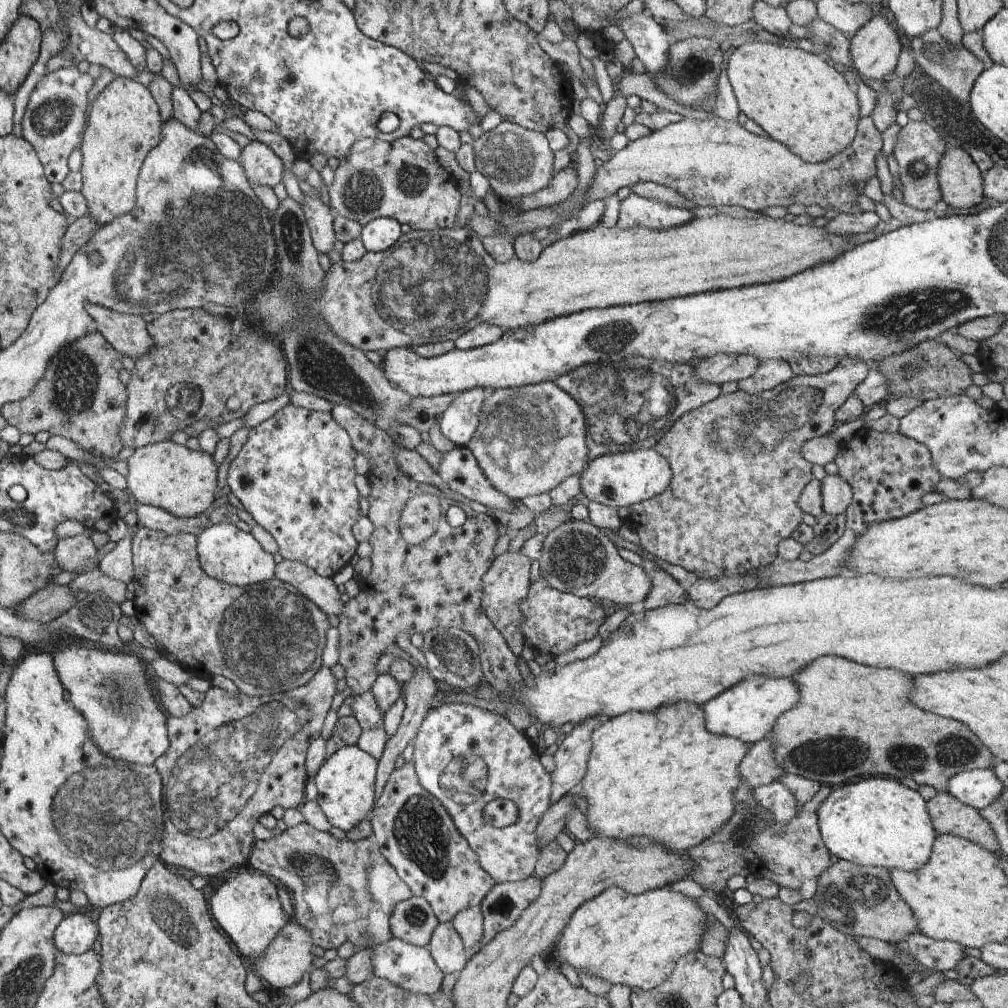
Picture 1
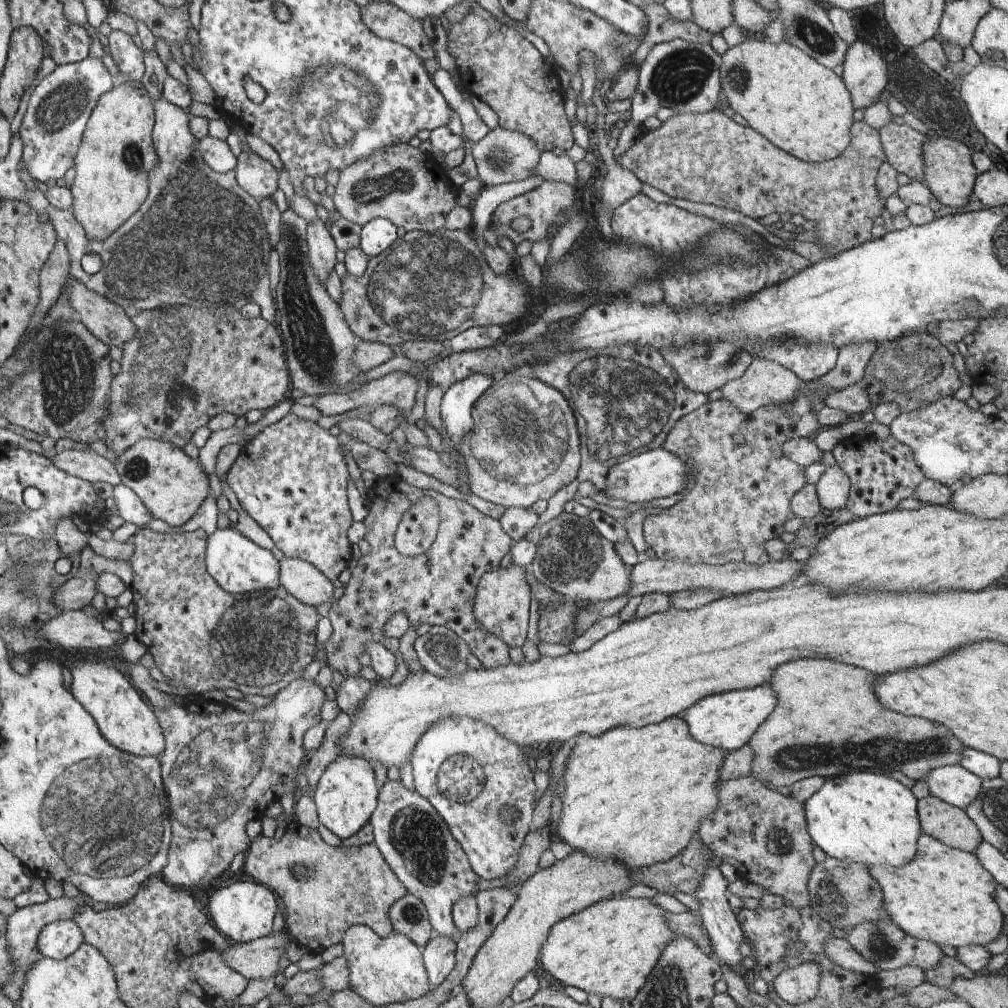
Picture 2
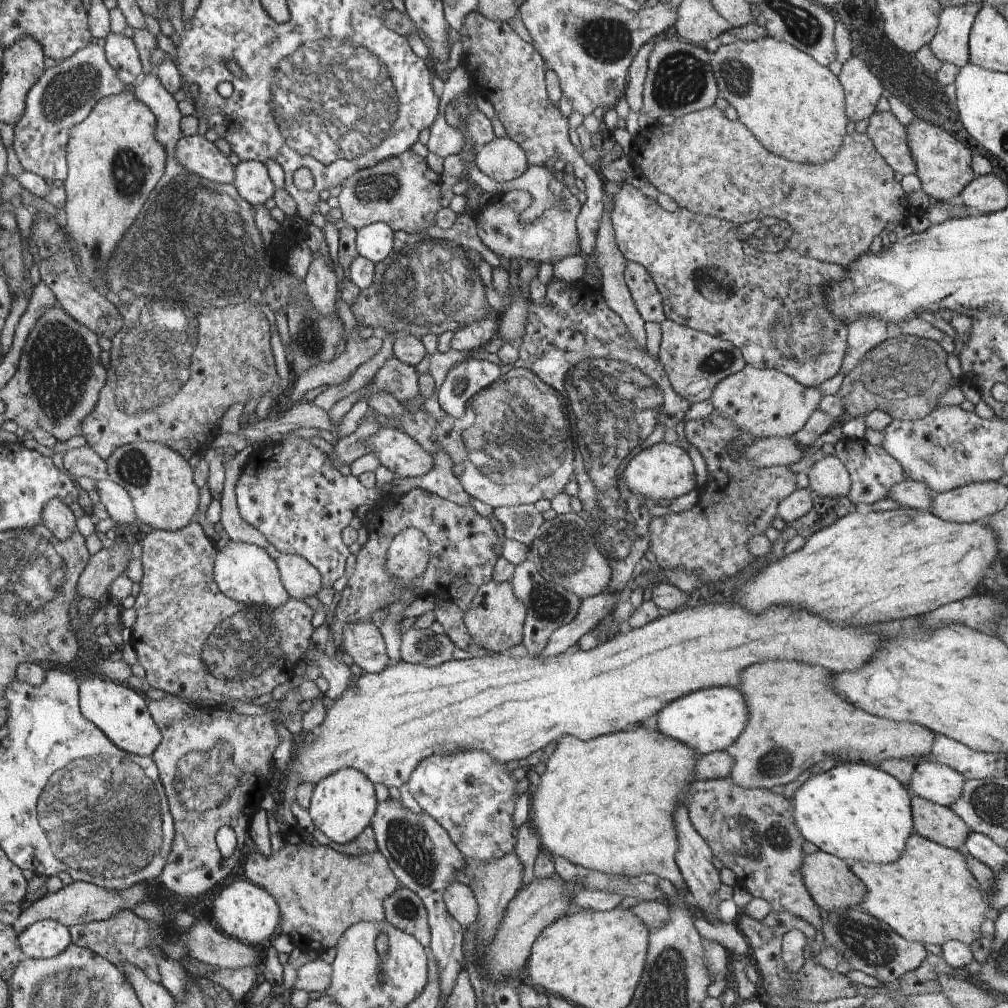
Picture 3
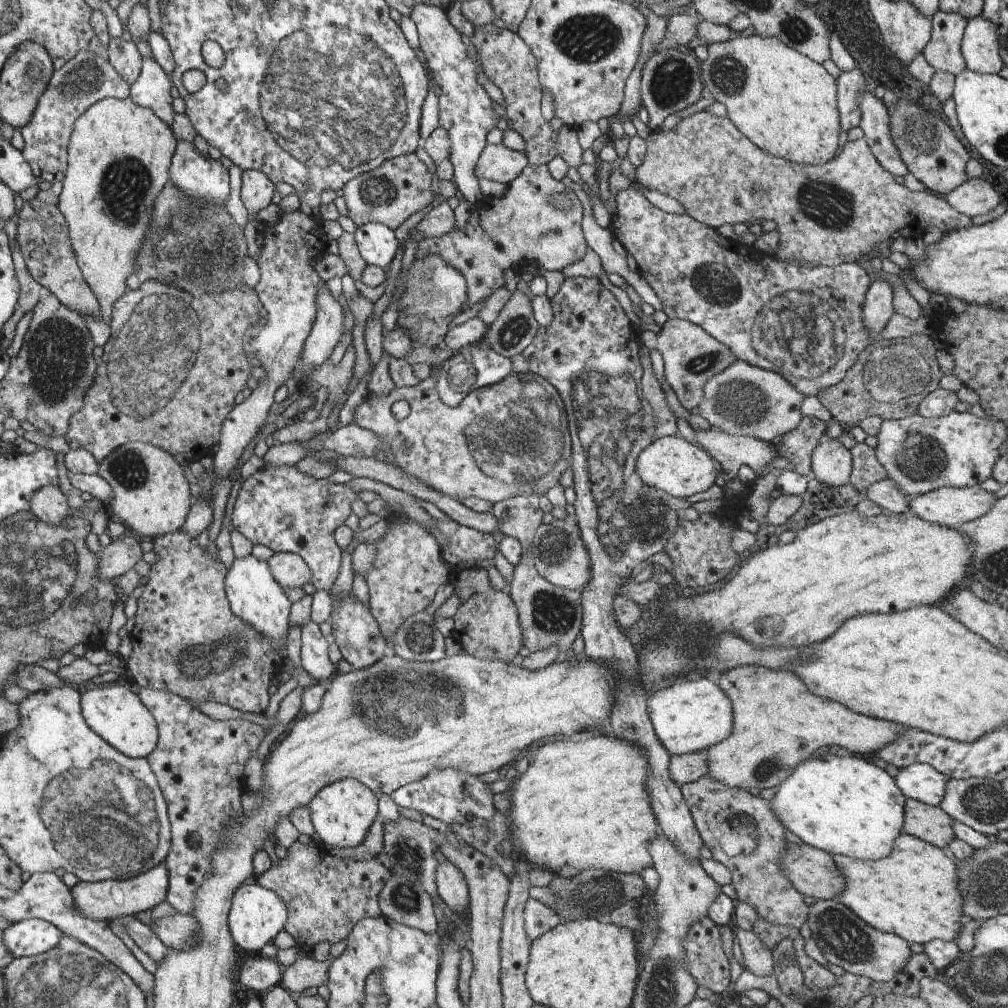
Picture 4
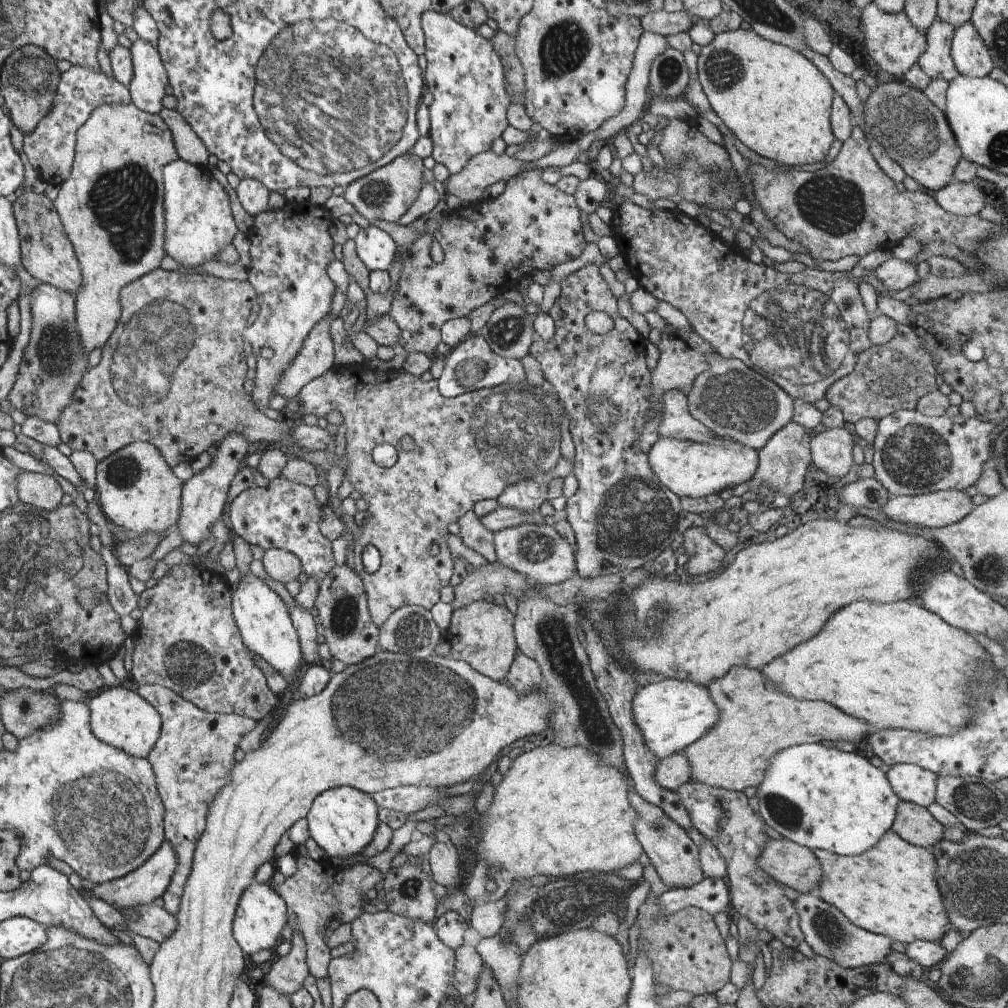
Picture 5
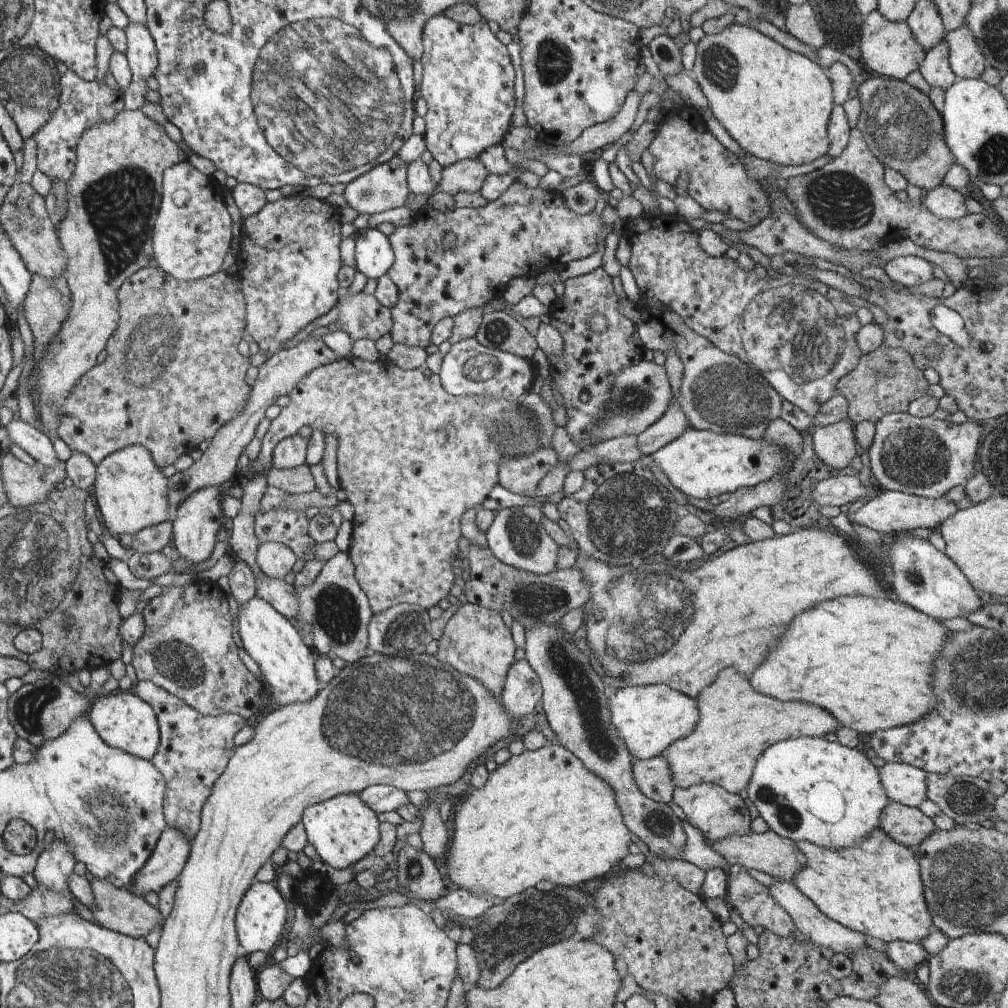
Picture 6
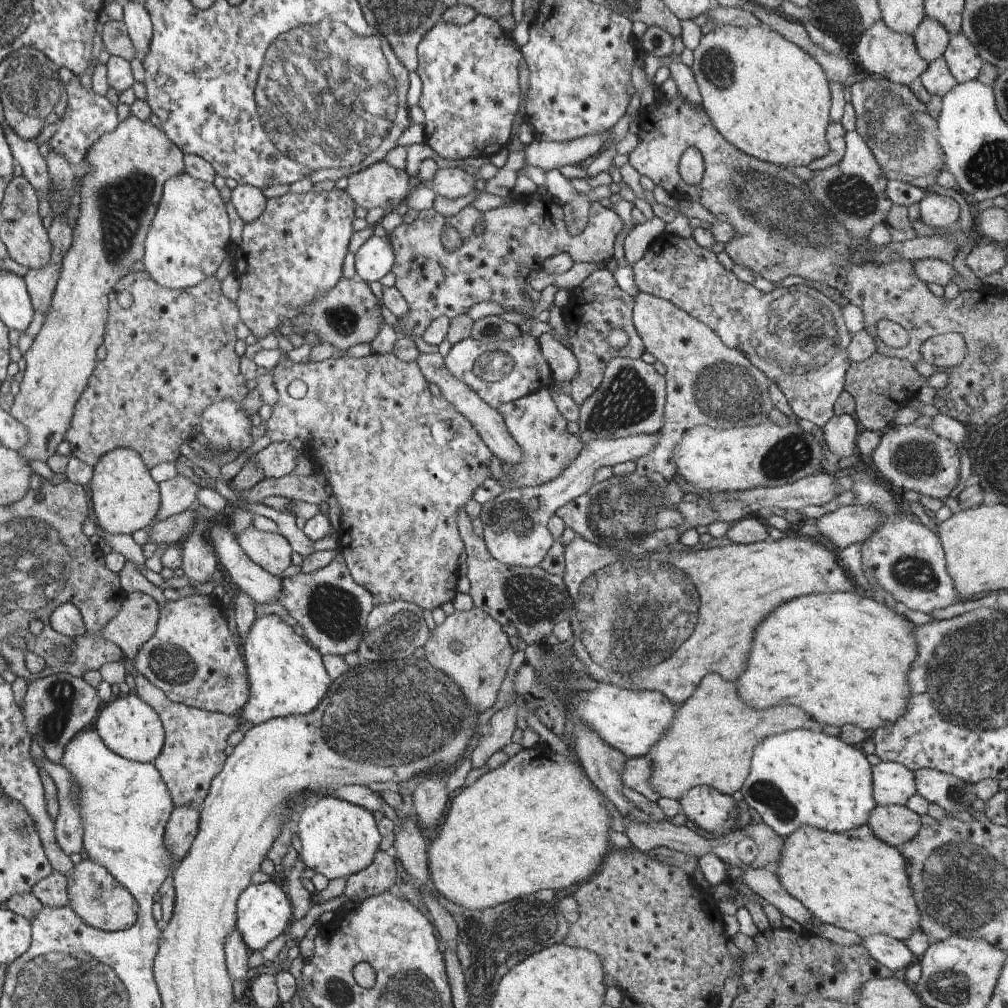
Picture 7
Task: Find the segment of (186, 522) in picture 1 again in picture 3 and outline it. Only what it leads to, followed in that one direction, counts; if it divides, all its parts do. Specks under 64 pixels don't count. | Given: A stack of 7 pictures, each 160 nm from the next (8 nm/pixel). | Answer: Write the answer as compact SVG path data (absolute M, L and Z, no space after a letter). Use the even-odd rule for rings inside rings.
M108 478L93 481L92 484L91 487L98 490L101 504L106 507L113 521L120 524L137 524L132 498L122 486Z

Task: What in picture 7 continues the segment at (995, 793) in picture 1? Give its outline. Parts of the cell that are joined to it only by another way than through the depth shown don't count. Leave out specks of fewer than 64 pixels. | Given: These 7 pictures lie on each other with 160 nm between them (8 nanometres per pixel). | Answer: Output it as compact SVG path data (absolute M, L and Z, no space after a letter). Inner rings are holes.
M895 761L872 766L873 798L877 805L906 805L917 794L914 773Z

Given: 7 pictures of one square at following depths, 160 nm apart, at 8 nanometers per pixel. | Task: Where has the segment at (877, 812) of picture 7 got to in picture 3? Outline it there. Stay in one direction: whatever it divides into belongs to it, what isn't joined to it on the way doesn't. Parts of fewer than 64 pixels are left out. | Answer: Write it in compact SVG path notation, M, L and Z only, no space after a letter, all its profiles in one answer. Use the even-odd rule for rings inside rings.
M915 796L911 800L911 814L914 833L944 847L963 850L970 829L950 807Z

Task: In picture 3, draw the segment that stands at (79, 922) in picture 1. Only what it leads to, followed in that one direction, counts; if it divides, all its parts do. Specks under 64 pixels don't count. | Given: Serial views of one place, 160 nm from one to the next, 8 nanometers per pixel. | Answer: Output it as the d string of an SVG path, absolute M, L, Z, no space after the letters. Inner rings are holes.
M44 920L17 934L18 946L28 959L52 959L66 951L72 933L64 924Z

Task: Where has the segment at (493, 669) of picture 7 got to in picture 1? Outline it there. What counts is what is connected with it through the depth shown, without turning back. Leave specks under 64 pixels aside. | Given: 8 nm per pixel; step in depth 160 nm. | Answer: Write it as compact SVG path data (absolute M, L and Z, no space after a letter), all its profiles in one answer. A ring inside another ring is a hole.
M506 551L499 555L492 568L484 576L483 580L483 599L482 608L489 619L505 637L512 651L520 656L525 639L519 628L519 624L523 619L521 613L521 600L524 600L529 594L529 588L532 586L530 581L530 565L532 561L522 551Z

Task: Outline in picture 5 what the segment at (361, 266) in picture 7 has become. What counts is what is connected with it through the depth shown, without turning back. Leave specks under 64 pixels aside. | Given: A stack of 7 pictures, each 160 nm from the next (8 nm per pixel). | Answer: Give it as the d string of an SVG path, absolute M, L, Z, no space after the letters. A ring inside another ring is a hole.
M376 224L360 229L355 237L357 254L368 271L386 271L397 254L394 239Z

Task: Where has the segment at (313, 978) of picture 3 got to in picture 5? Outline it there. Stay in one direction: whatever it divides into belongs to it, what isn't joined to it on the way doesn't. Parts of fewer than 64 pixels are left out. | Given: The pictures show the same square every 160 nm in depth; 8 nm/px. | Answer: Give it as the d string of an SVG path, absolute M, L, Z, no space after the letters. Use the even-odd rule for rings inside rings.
M294 933L291 944L290 952L274 961L270 972L263 978L263 983L292 996L303 987L302 984L309 975L309 968L304 937L300 933Z

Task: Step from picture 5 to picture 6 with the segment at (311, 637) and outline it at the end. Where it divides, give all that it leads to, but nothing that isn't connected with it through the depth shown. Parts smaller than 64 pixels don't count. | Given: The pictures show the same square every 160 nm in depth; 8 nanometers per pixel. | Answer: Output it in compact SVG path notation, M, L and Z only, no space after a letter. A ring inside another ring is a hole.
M272 577L255 579L257 594L268 601L278 612L287 618L299 616L298 593L295 585L287 584L284 580Z

